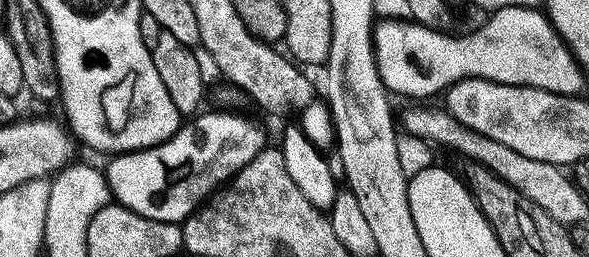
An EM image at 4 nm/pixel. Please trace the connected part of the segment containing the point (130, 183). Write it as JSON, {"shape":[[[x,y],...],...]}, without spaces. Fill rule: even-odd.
{"shape":[[[234,113],[203,115],[156,148],[119,154],[111,160],[106,174],[117,204],[154,222],[183,224],[267,148],[266,133],[254,122]]]}

